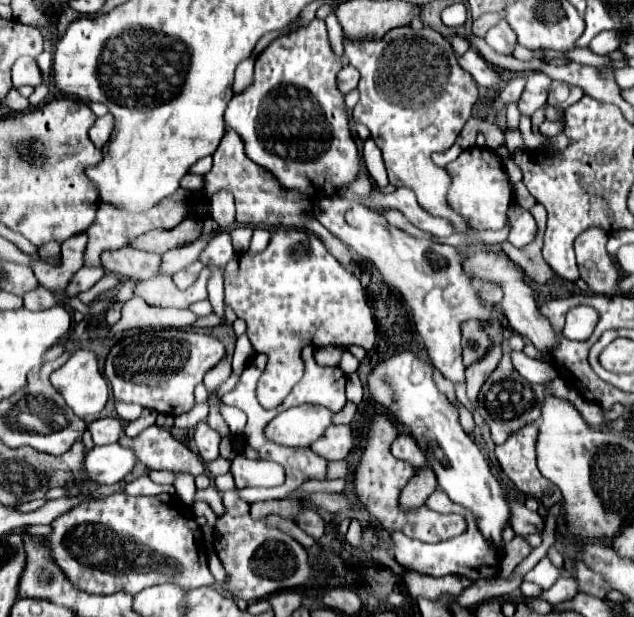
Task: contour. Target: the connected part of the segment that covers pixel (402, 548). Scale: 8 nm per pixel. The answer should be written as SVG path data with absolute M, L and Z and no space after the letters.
M435 491L427 503L427 507L431 507L433 511L439 513L459 513L465 517L467 521L467 531L463 535L445 539L437 545L425 545L421 541L413 541L409 537L405 537L403 533L391 533L393 539L393 547L395 547L395 559L399 565L403 565L405 569L413 569L425 575L435 575L435 577L443 577L443 575L465 575L473 581L483 579L483 577L493 577L497 575L497 563L499 563L499 553L495 547L489 547L483 539L483 535L479 535L479 529L475 529L475 515L471 515L471 511L467 511L465 507L459 507L457 503L453 503L447 493L443 491Z

